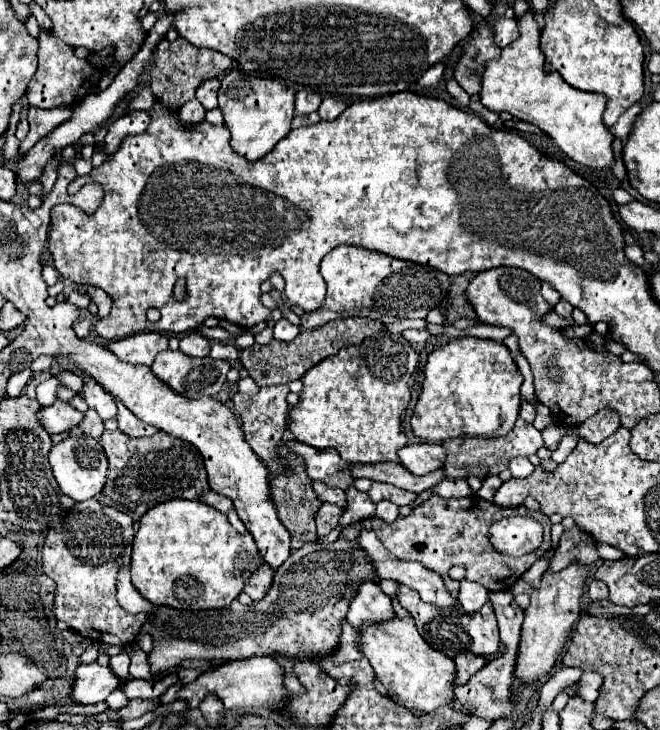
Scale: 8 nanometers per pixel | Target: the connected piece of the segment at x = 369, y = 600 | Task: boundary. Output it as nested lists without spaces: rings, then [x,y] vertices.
[[[363,578],[355,598],[349,604],[347,622],[353,628],[359,628],[361,624],[381,622],[393,616],[395,612],[391,608],[391,598],[379,588],[379,584],[373,578]]]

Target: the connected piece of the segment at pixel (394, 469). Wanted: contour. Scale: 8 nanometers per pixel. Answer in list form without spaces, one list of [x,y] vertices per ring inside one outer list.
[[[393,462],[349,464],[349,468],[351,468],[353,478],[369,478],[373,482],[393,484],[397,488],[403,488],[403,490],[409,490],[415,494],[419,494],[421,490],[429,490],[433,484],[437,484],[445,478],[445,474],[441,470],[429,472],[425,476],[413,476],[413,474],[405,472],[405,468],[401,468],[401,464],[393,464]]]

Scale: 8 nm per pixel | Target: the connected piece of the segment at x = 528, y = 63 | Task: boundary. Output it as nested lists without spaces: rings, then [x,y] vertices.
[[[535,8],[527,10],[517,22],[519,22],[519,38],[515,42],[511,42],[509,46],[505,46],[501,50],[499,60],[489,60],[485,66],[485,72],[481,76],[481,92],[479,92],[479,100],[481,104],[491,110],[491,112],[509,112],[511,116],[535,124],[539,126],[543,132],[547,132],[555,144],[575,162],[583,164],[583,166],[591,166],[591,168],[609,168],[613,164],[613,152],[611,152],[611,142],[615,140],[613,134],[609,132],[609,128],[605,128],[601,124],[601,114],[605,110],[605,96],[601,94],[587,94],[587,92],[579,92],[571,86],[567,86],[561,76],[557,76],[557,72],[545,74],[543,72],[543,52],[539,50],[539,36],[541,36],[541,28],[537,26],[535,18]]]

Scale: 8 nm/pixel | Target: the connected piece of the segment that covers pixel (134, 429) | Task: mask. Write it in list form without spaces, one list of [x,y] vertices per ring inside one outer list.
[[[116,400],[118,407],[118,429],[127,436],[135,436],[135,438],[141,438],[141,436],[153,436],[157,432],[155,426],[149,426],[145,422],[141,422],[133,412],[129,412],[125,406],[123,406],[120,400]]]

